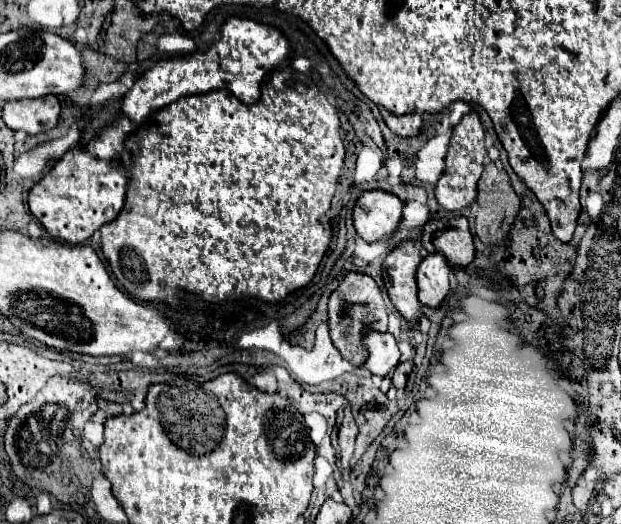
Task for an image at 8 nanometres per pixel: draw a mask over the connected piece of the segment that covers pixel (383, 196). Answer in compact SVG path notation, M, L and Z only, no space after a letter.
M370 190L354 206L354 226L362 240L378 242L392 234L402 220L404 202L388 192Z

